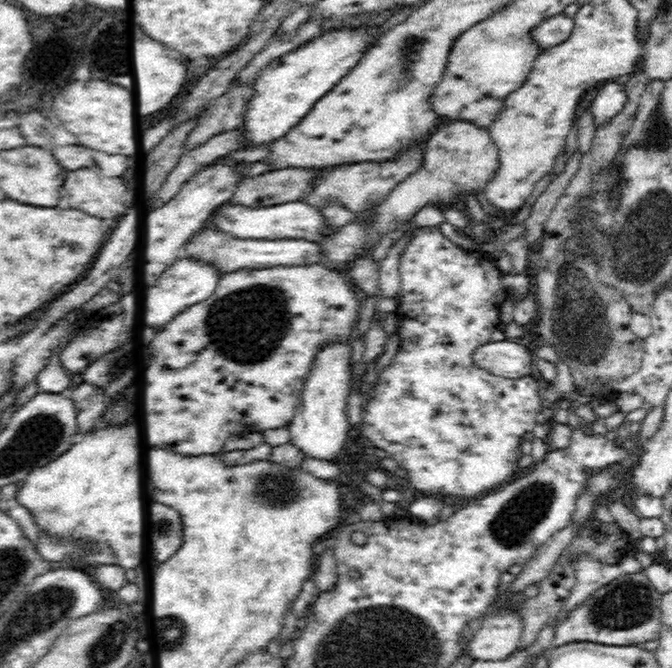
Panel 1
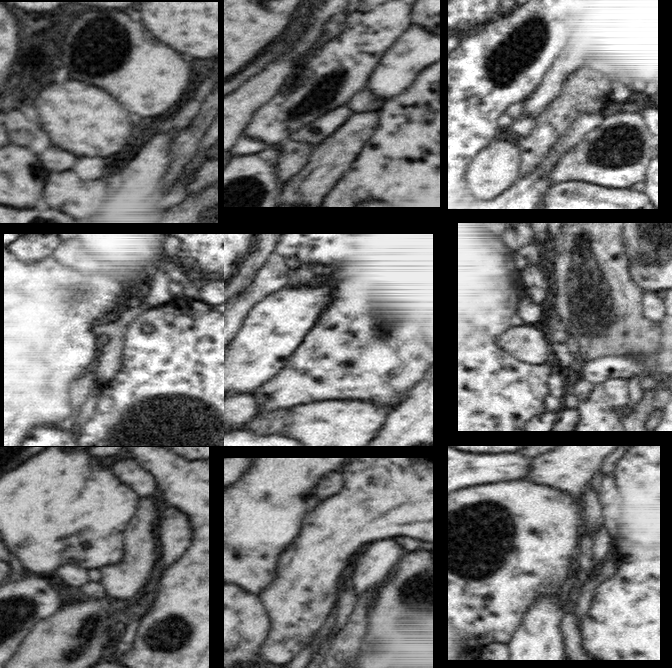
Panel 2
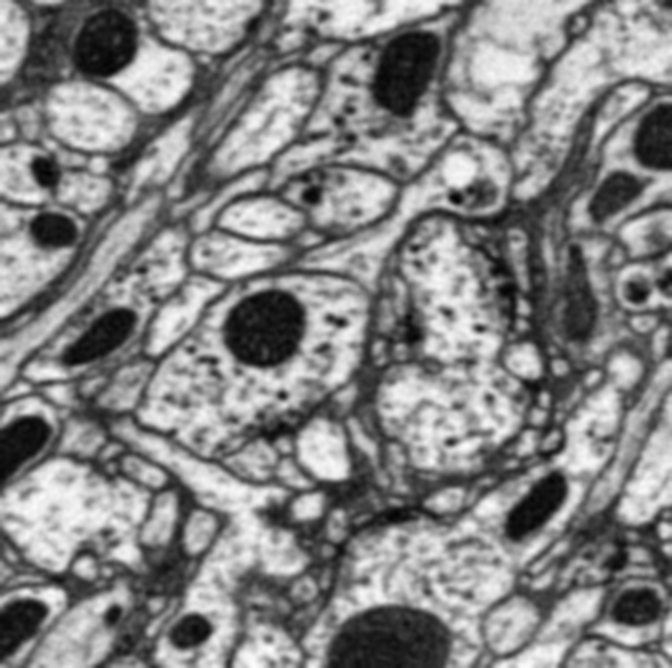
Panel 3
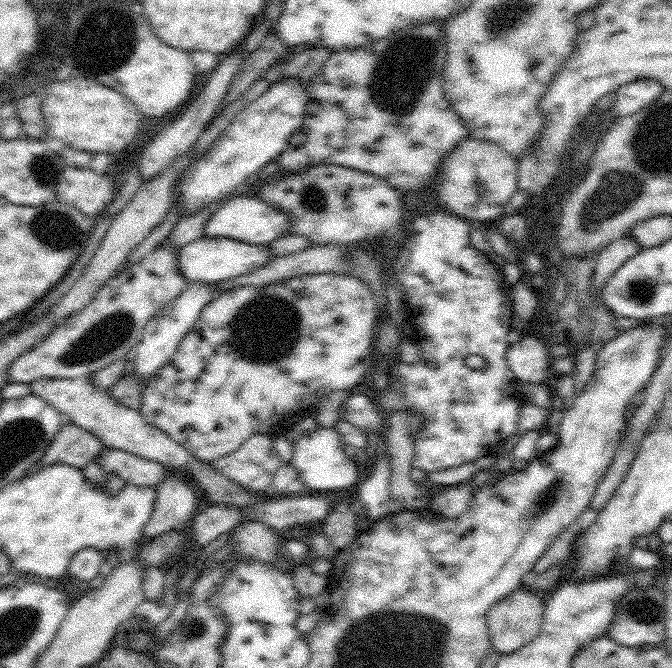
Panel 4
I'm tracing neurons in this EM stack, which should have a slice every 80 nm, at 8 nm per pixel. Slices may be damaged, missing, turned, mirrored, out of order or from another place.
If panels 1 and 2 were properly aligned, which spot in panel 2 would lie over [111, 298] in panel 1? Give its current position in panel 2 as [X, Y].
[307, 60]

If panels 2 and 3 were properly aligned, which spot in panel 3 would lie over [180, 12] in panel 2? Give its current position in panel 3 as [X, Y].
[187, 11]

